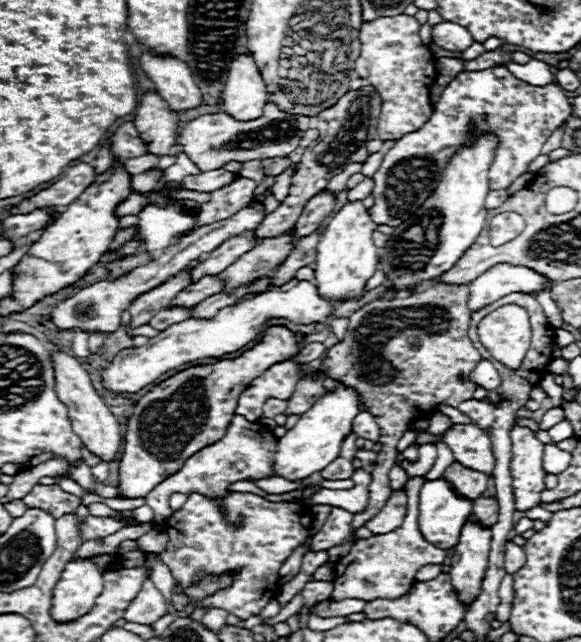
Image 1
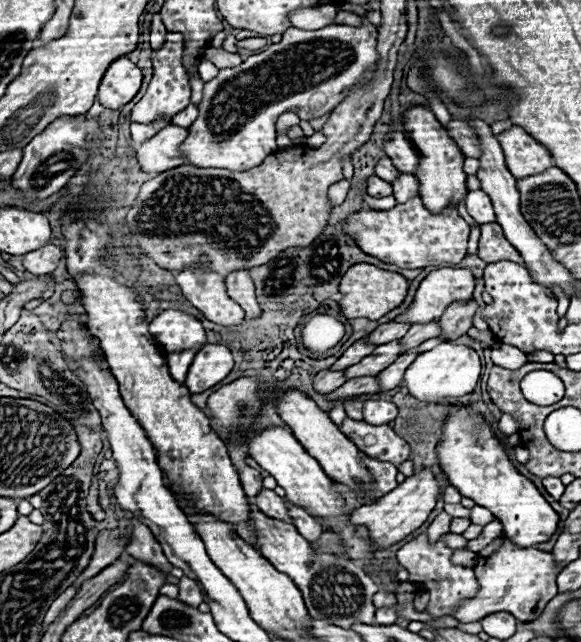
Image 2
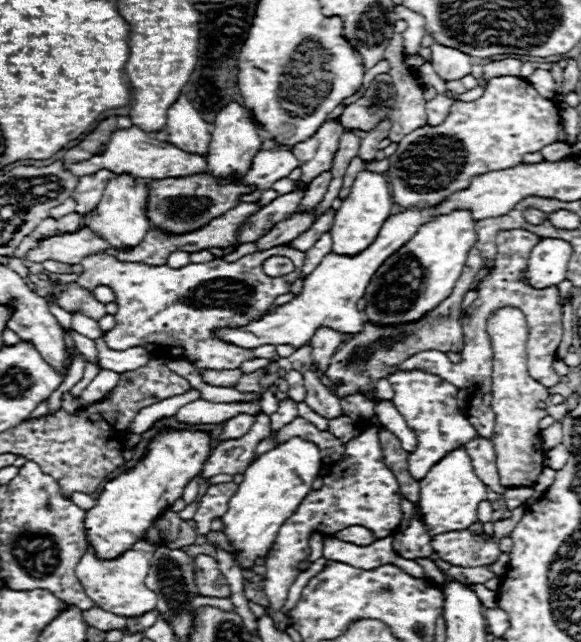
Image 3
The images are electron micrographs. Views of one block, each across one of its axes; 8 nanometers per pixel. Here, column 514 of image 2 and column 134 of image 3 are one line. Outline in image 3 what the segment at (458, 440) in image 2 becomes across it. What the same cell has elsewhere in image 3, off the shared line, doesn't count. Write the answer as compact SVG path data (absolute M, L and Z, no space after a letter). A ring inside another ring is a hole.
M162 430L150 442L146 456L128 472L106 482L94 508L86 512L84 530L88 544L94 548L98 558L118 558L134 546L136 540L146 538L146 530L164 514L178 498L182 498L184 486L200 476L206 458L210 456L210 436L206 432L190 430Z

